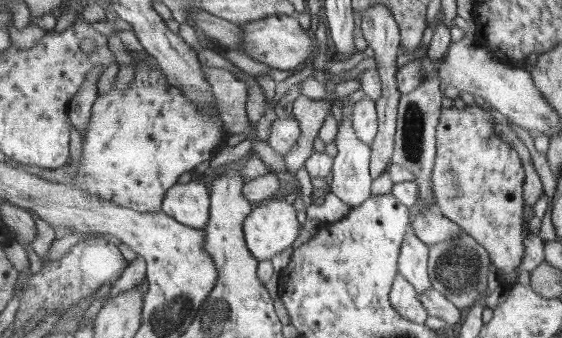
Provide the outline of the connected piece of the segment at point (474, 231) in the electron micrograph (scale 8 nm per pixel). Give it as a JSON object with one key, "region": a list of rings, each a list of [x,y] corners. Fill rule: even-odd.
{"region":[[[474,106],[444,108],[437,127],[437,154],[434,164],[434,191],[439,211],[454,221],[460,228],[482,245],[489,253],[497,269],[497,279],[506,289],[514,288],[519,282],[518,273],[524,260],[524,239],[527,239],[527,221],[524,204],[524,163],[518,151],[504,143],[496,135],[496,121],[486,110]]]}

